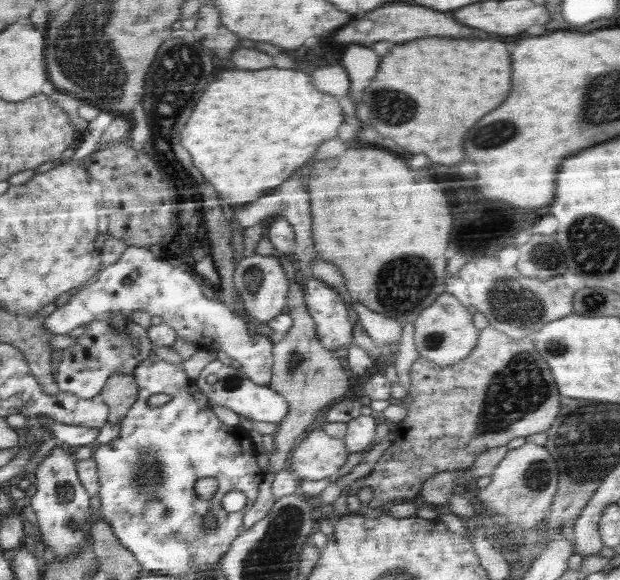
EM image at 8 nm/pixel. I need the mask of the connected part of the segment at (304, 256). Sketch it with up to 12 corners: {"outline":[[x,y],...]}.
{"outline":[[299,176],[235,208],[240,229],[280,215],[294,228],[292,259],[303,266],[312,246],[309,194]]}

